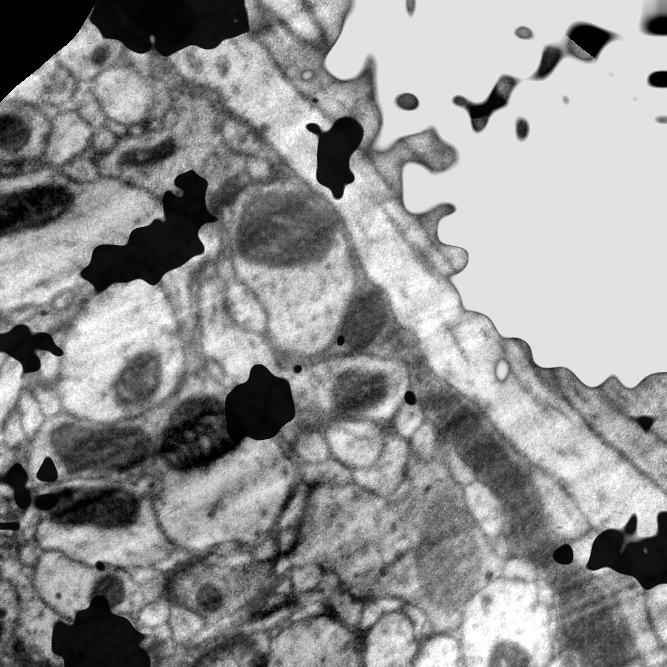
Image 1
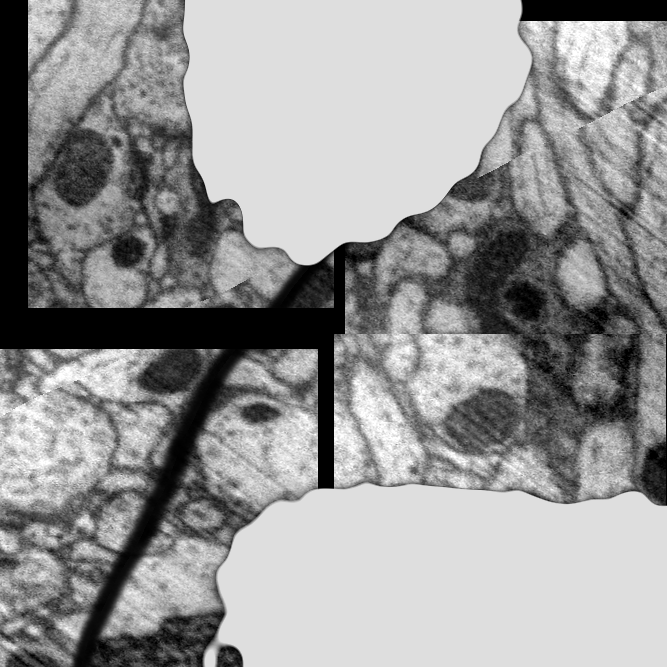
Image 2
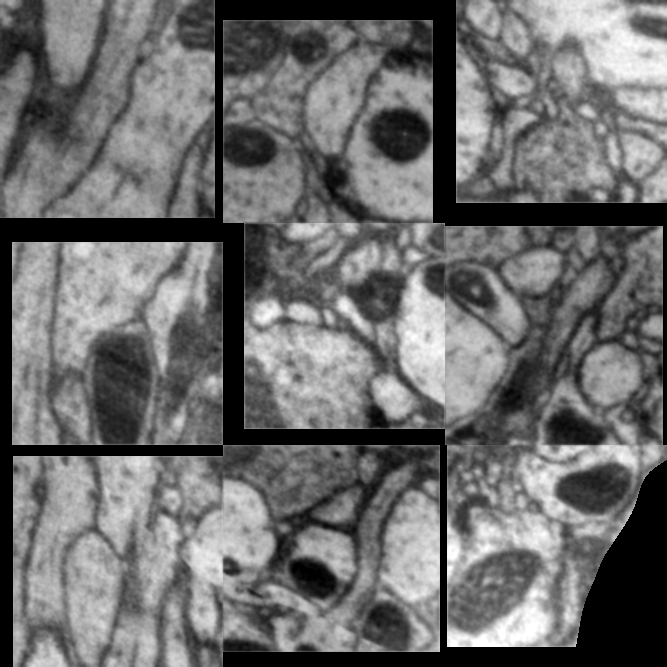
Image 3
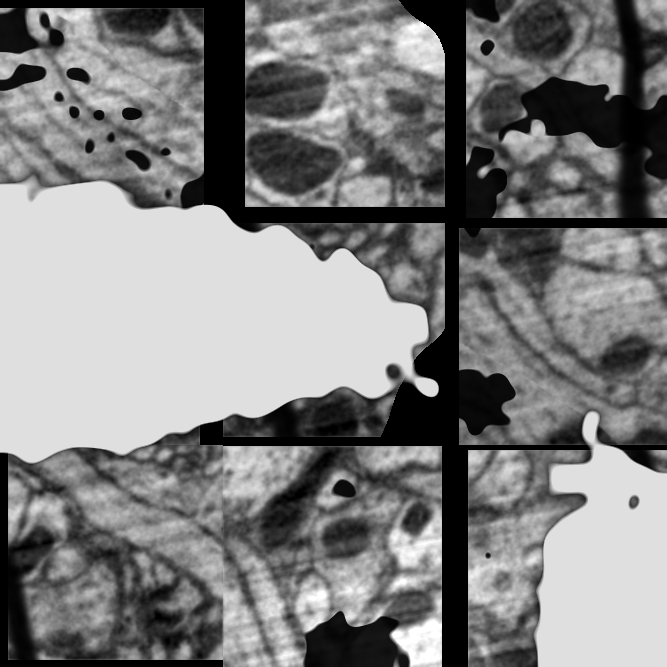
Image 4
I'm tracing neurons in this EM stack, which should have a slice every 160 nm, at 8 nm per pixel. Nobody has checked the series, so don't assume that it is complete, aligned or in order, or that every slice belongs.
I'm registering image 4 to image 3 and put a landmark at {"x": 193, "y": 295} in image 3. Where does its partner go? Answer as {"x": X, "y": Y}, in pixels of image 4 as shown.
{"x": 480, "y": 244}

